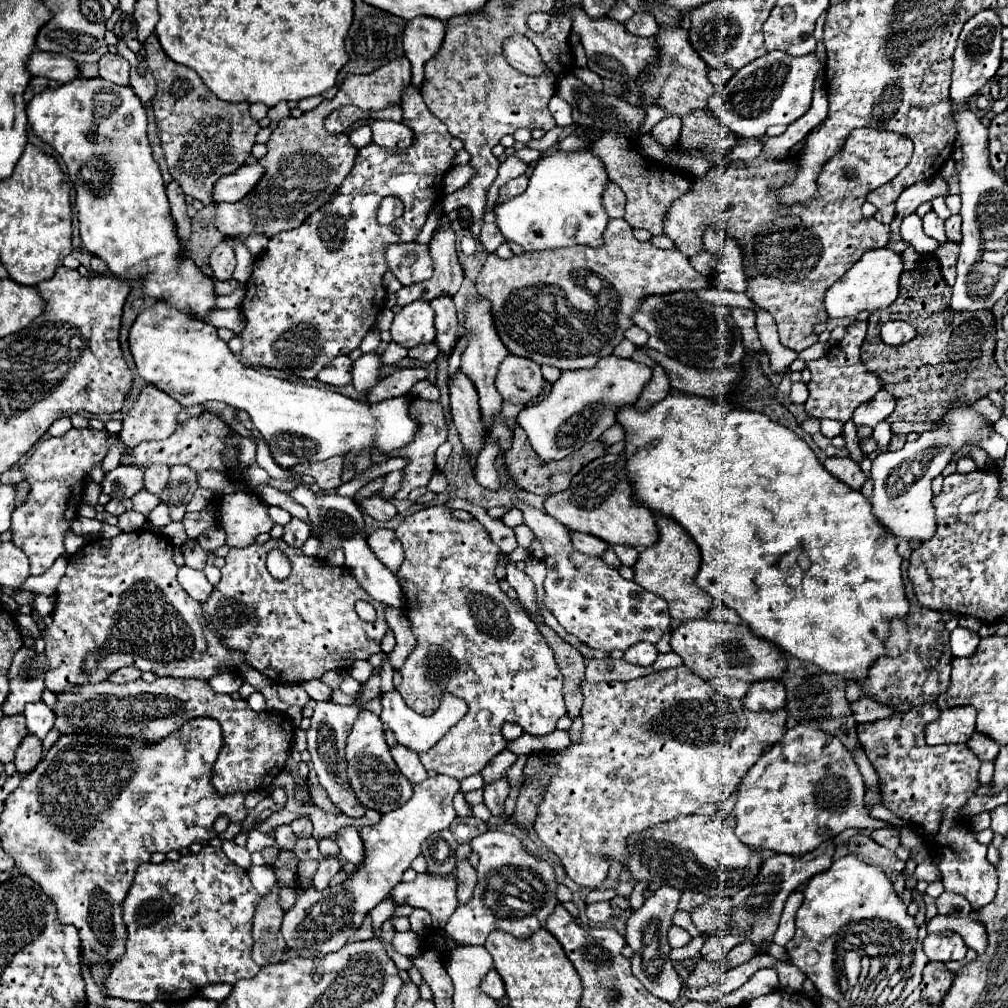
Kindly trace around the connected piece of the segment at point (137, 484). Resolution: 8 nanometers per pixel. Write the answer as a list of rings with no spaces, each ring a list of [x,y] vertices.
[[[118,465],[114,471],[106,473],[102,481],[102,491],[116,501],[130,499],[142,489],[144,489],[144,469],[134,465]]]

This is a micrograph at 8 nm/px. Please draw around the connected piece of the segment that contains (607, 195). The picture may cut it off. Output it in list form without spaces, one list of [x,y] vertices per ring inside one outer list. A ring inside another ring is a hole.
[[[608,181],[604,195],[602,195],[602,205],[604,205],[606,213],[610,217],[622,217],[624,215],[624,203],[626,203],[624,191],[614,181]]]

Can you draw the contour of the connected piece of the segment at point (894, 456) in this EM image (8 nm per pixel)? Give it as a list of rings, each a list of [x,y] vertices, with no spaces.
[[[954,407],[948,415],[942,417],[946,425],[940,425],[936,431],[922,433],[916,443],[906,443],[900,451],[878,451],[882,455],[878,461],[872,463],[872,481],[874,481],[874,495],[872,495],[872,513],[878,521],[898,539],[930,539],[936,531],[936,517],[932,507],[932,489],[930,483],[936,475],[944,471],[954,451],[958,451],[964,443],[980,445],[994,461],[1004,459],[1006,455],[1006,439],[996,431],[988,429],[988,421],[980,419],[976,411]]]

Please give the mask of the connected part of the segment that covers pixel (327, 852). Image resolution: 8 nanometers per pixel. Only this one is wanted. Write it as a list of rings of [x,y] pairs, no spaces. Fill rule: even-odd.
[[[332,839],[320,841],[320,855],[322,857],[340,857],[340,847]]]

